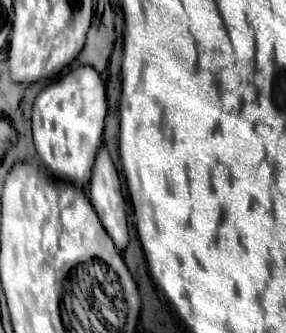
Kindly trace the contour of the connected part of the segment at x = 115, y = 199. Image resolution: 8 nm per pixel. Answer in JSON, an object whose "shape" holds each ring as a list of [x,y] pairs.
{"shape":[[[102,147],[96,155],[96,165],[90,179],[90,203],[104,227],[112,237],[116,249],[124,251],[128,247],[128,225],[126,225],[126,201],[120,191],[120,179],[116,167]]]}

